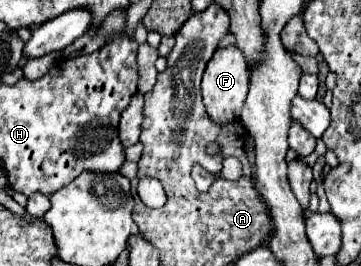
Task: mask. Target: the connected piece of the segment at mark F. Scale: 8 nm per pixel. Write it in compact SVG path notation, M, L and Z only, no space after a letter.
M235 45L219 47L207 63L201 87L203 87L203 103L207 107L209 117L213 117L215 123L227 123L239 119L249 89L249 65L245 55L241 55L241 51L237 51Z

